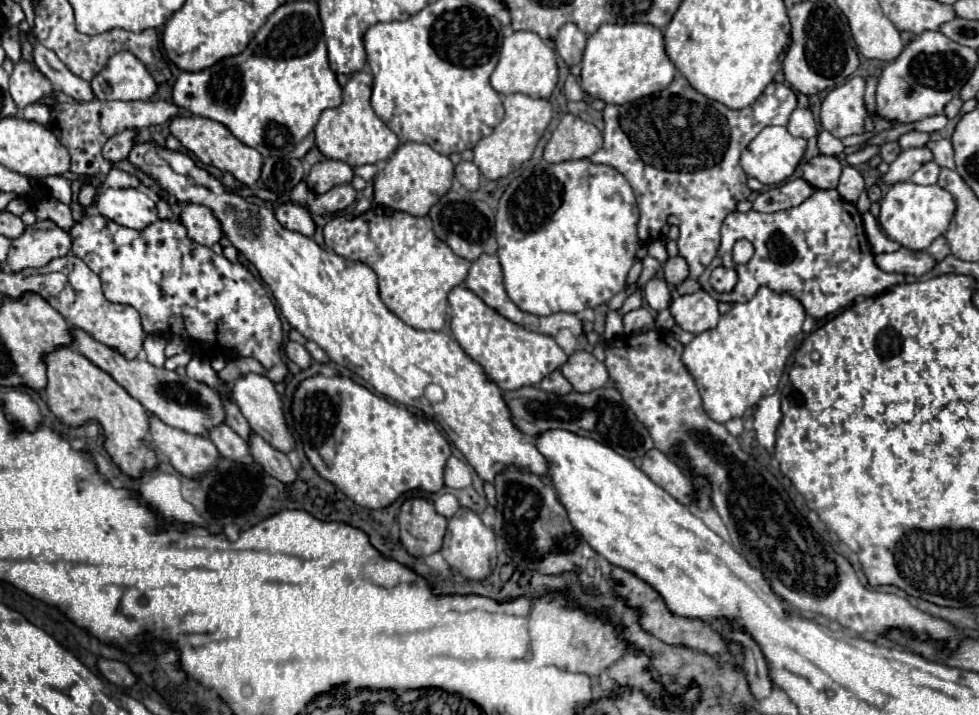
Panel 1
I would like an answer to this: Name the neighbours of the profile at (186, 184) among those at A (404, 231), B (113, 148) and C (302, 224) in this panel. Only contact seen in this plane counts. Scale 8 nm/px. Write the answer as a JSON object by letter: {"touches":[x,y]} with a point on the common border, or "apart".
{"A":{"touches":[379,293]},"B":{"touches":[130,150]},"C":{"touches":[288,228]}}

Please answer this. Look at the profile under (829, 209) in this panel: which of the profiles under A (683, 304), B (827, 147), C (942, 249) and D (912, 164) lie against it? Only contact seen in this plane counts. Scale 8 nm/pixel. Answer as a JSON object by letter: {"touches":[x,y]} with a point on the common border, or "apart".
{"A":{"touches":[709,294]},"B":"apart","C":"apart","D":"apart"}

